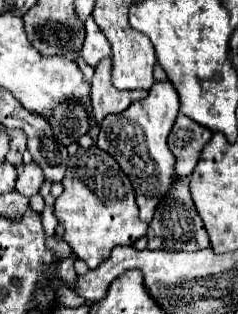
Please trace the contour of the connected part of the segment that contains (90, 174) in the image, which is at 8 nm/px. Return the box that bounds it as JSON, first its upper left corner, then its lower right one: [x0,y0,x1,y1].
[55,145,149,269]

